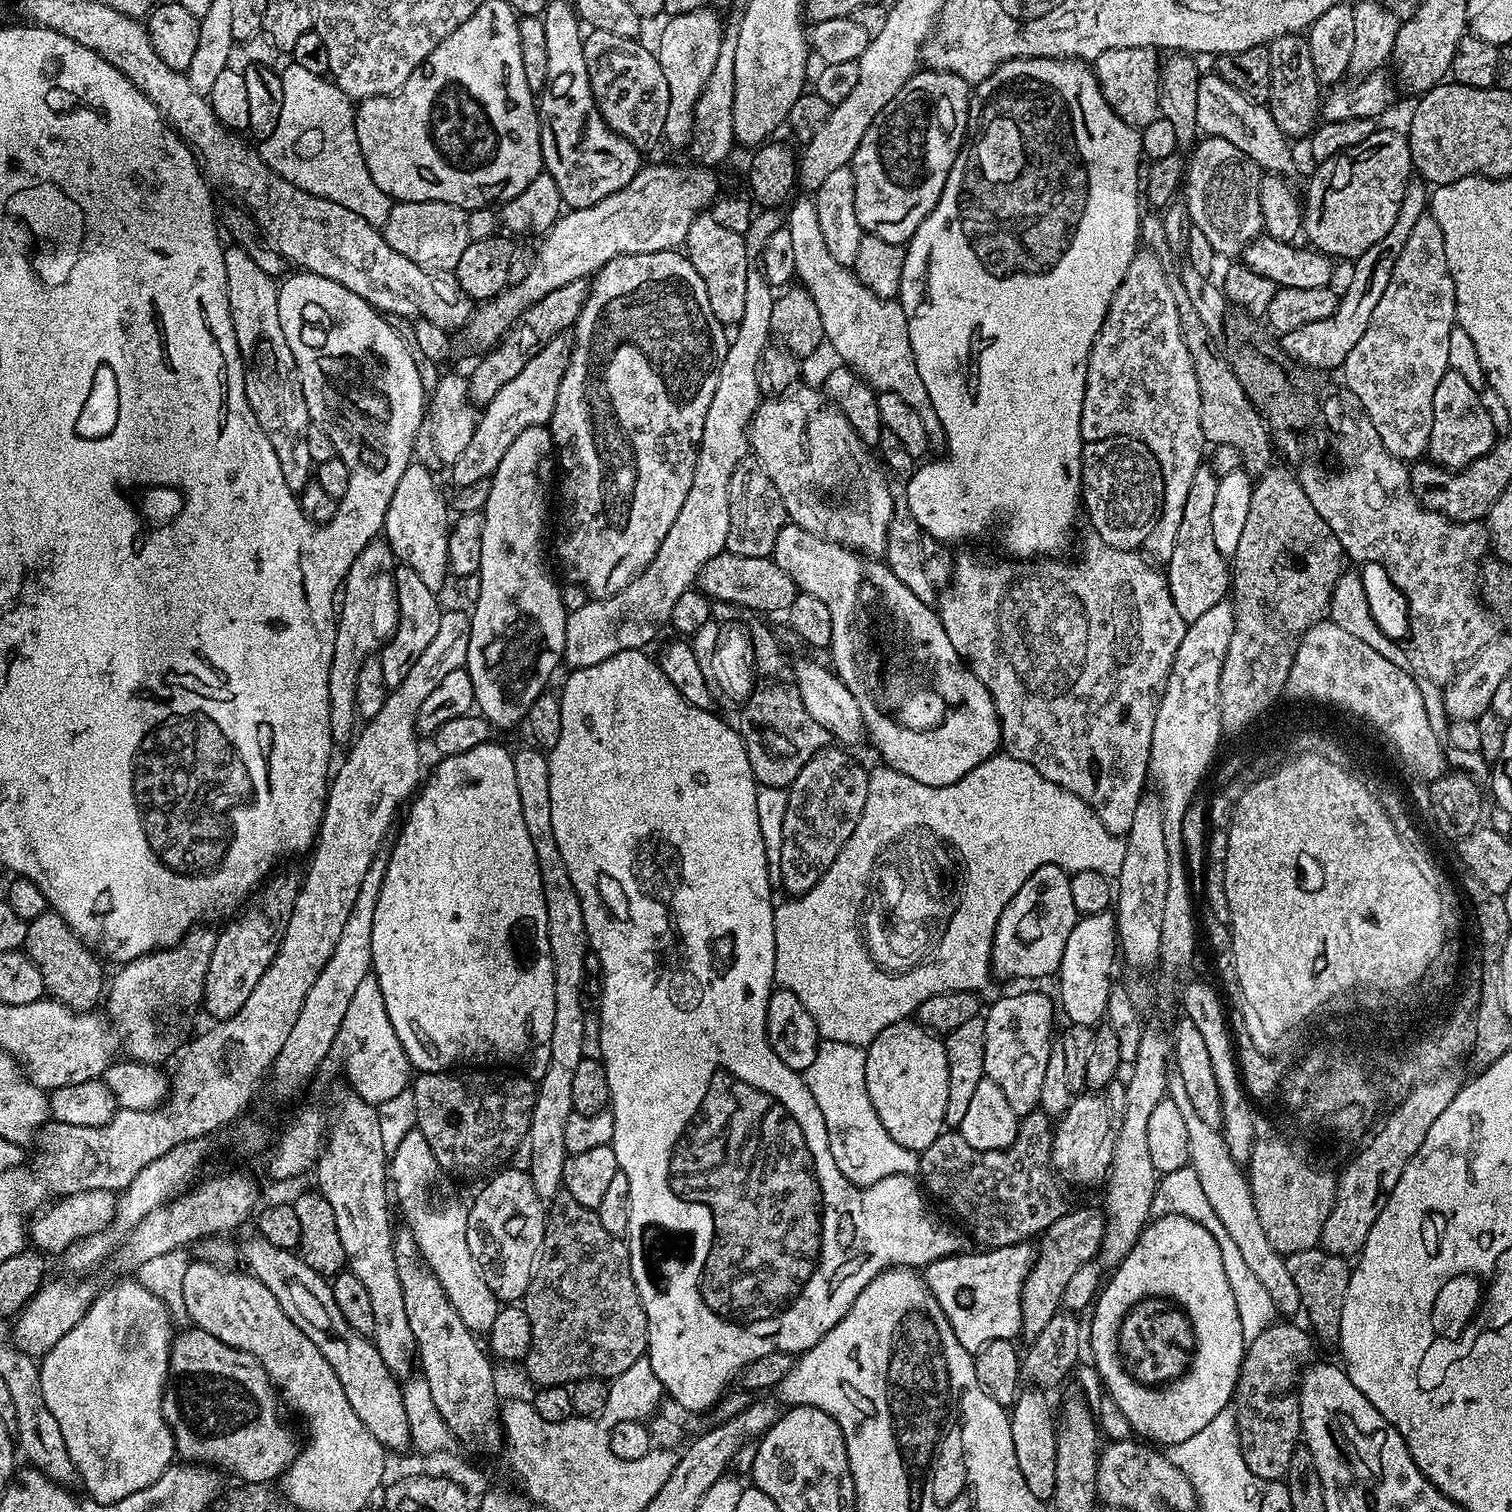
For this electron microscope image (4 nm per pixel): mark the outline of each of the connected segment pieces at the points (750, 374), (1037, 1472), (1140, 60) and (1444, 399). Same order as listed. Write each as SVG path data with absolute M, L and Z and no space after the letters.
M749 267L746 314L742 314L739 324L735 325L733 332L736 333L731 333L726 358L722 358L722 370L718 370L718 386L714 389L710 410L706 410L694 482L690 482L686 502L682 502L674 526L670 526L666 538L662 538L652 561L622 591L605 600L589 599L582 610L569 612L563 658L569 669L598 666L598 662L606 662L606 658L619 652L647 649L660 627L671 621L674 602L697 583L702 566L725 551L724 543L730 530L728 477L750 452L748 426L762 399L760 362L772 336L770 314L775 301L773 285L765 278L763 267Z
M1025 1387L1010 1406L1008 1421L1010 1422L1010 1438L1014 1438L1014 1455L1018 1458L1018 1470L1022 1470L1022 1478L1026 1481L1026 1487L1029 1488L1030 1494L1034 1494L1034 1498L1048 1502L1054 1494L1057 1421L1054 1419L1054 1410L1052 1414L1052 1408L1044 1396L1047 1395L1039 1388Z
M1154 48L1106 50L1094 61L1096 80L1106 102L1131 128L1145 128L1160 116L1160 70L1162 60Z
M1449 370L1442 378L1442 382L1438 382L1438 390L1434 390L1434 422L1430 430L1430 442L1426 453L1427 459L1431 463L1449 470L1464 468L1470 462L1485 456L1494 447L1498 439L1496 424L1492 421L1487 406L1480 399L1482 399L1481 393L1476 392L1474 386L1470 386L1470 382L1466 382L1466 378L1462 378L1462 374Z

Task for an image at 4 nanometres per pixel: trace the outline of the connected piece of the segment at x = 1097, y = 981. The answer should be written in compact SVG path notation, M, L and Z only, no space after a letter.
M1111 911L1099 912L1093 916L1080 916L1079 919L1077 919L1074 930L1070 930L1070 938L1066 938L1066 950L1062 950L1062 962L1060 963L1060 971L1058 973L1058 981L1060 980L1060 1000L1058 996L1058 1004L1062 1012L1062 1007L1064 1007L1064 1012L1068 1015L1068 1018L1066 1018L1068 1024L1087 1024L1089 1026L1096 1026L1105 1019L1107 999L1110 998L1111 988L1114 985L1114 979L1112 979L1112 962L1115 958L1118 958L1117 954L1118 941L1116 938L1116 918Z

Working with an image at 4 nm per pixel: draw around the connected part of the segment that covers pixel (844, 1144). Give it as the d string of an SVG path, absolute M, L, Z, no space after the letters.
M824 1108L822 1118L826 1122L826 1134L830 1142L830 1154L834 1154L834 1162L838 1162L838 1170L844 1172L844 1177L859 1188L869 1188L874 1182L878 1182L887 1176L912 1176L919 1169L919 1155L906 1146L898 1146L890 1134L886 1134L886 1126L874 1114L874 1108Z

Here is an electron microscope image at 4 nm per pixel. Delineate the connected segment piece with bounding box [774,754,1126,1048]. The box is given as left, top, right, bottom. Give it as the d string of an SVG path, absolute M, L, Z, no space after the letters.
M995 754L988 760L975 766L960 781L950 786L923 785L914 778L900 773L894 768L879 766L868 773L866 786L866 806L862 806L862 818L854 826L854 834L846 838L846 846L827 868L826 874L802 897L785 899L775 907L774 942L775 942L775 983L797 994L799 1001L810 1011L818 1026L821 1039L845 1042L866 1048L886 1028L896 1021L911 1017L928 998L943 992L968 991L981 997L993 995L992 980L992 943L998 918L1002 910L1018 894L1018 886L1047 864L1058 866L1066 873L1082 870L1098 870L1098 874L1114 878L1122 870L1122 858L1126 858L1126 846L1121 837L1110 834L1106 826L1092 812L1092 807L1073 792L1067 792L1062 786L1042 778L1034 766L1022 762L1007 754Z

